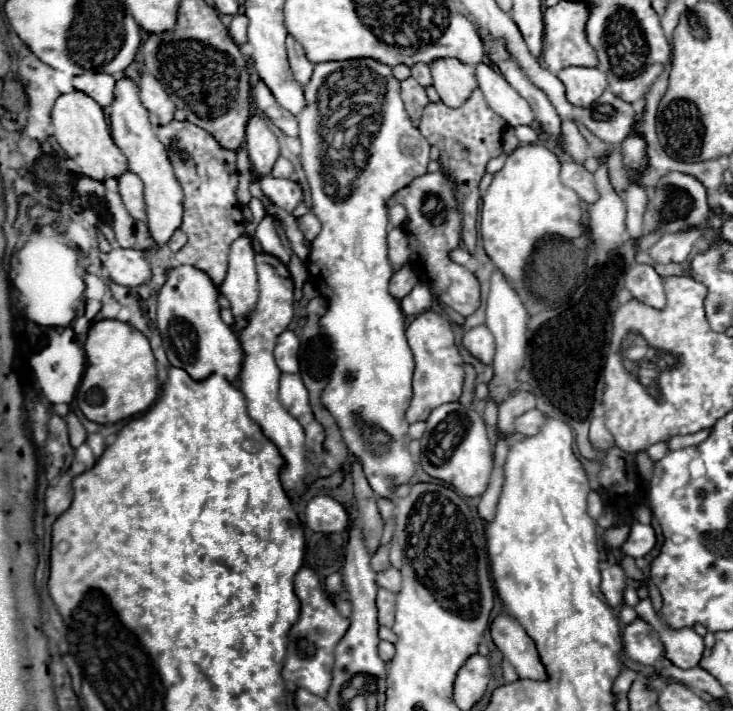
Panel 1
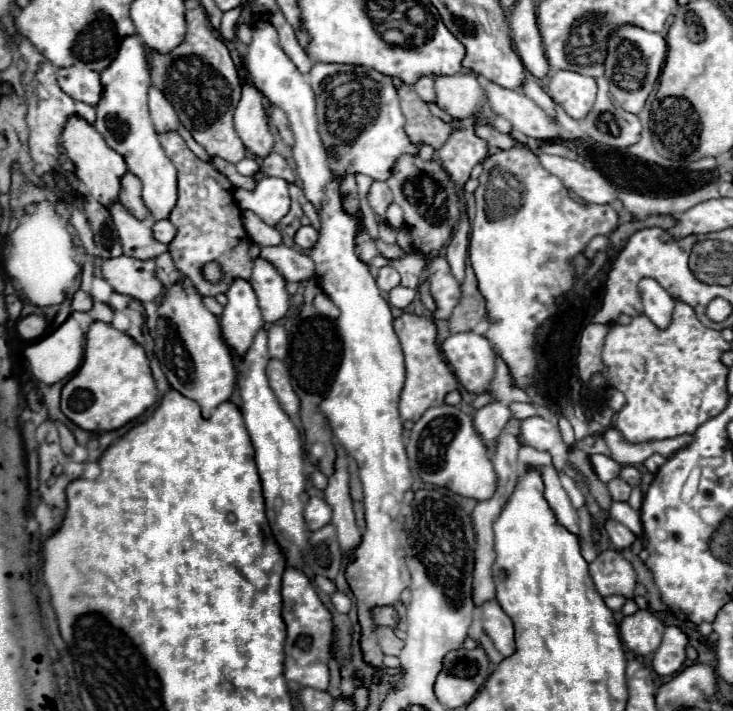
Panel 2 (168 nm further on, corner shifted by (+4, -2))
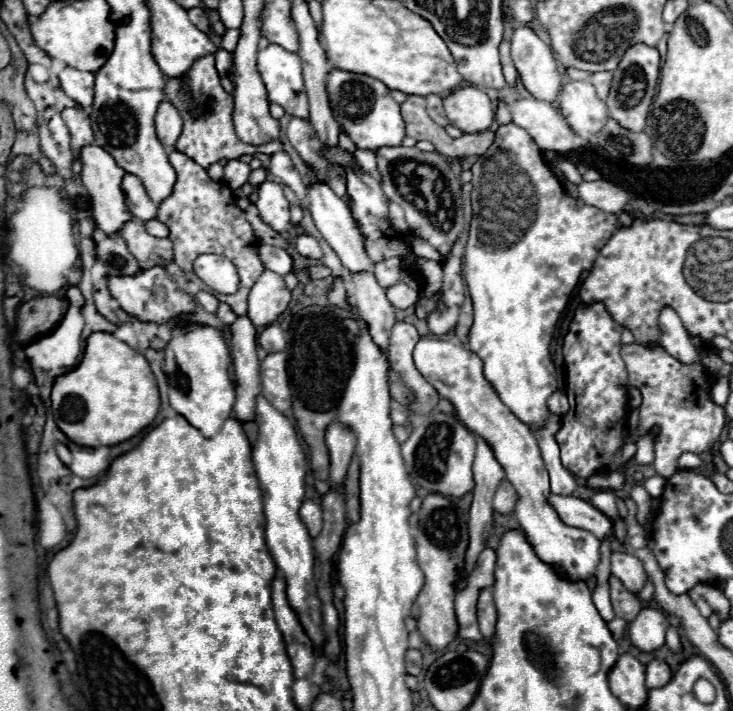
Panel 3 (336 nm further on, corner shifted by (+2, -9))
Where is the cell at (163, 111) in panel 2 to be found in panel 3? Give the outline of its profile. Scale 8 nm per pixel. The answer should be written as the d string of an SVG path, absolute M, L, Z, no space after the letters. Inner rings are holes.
M164 100L158 106L158 112L156 112L156 134L158 134L158 140L166 148L172 148L176 144L180 132L182 132L182 116L178 114L178 110L172 104L168 104L168 100Z

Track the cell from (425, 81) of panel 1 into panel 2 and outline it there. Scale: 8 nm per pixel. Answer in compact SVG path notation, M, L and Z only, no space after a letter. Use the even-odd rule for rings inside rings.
M420 77L414 83L414 89L420 95L420 99L424 99L426 103L428 101L434 101L434 79L432 77Z

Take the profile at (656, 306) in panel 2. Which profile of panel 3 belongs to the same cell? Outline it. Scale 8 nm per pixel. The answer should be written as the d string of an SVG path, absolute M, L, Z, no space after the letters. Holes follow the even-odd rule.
M664 308L660 312L660 330L662 348L676 360L680 360L682 364L696 364L702 360L702 352L692 344L686 328L672 308Z

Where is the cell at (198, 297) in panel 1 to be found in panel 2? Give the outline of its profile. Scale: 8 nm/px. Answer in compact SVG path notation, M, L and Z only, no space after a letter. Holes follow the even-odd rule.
M184 277L166 291L158 307L156 359L160 361L160 367L166 373L170 385L184 397L202 405L204 417L210 417L212 409L218 403L230 399L234 391L236 369L232 351L222 337L218 317L214 317L202 305L202 295L194 287L184 285Z

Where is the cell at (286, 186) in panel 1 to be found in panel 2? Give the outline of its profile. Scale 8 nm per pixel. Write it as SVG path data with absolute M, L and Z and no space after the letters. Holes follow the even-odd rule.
M262 177L254 191L238 189L234 199L240 209L254 211L266 225L276 225L290 211L288 183L278 177Z

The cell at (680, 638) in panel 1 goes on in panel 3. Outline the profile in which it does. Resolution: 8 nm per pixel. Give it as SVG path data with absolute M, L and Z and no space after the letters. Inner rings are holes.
M650 660L646 664L646 688L660 688L668 684L670 678L672 678L672 670L666 662Z

